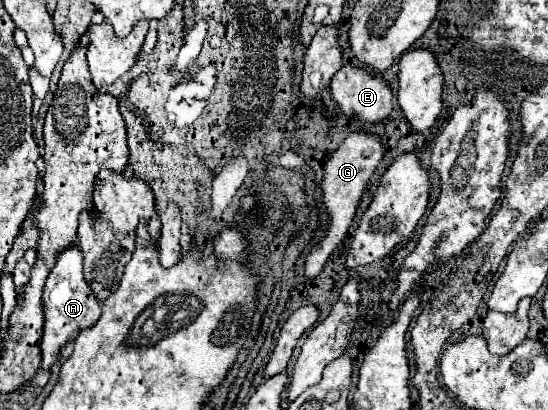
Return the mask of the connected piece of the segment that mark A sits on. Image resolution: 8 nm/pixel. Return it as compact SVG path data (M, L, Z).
M78 244L68 246L68 250L62 250L58 256L56 266L48 274L46 286L44 286L44 336L42 336L42 368L50 370L54 362L58 360L60 348L72 340L72 336L84 328L90 328L98 322L102 310L100 310L100 300L92 294L92 288L84 282L82 274L82 254Z

